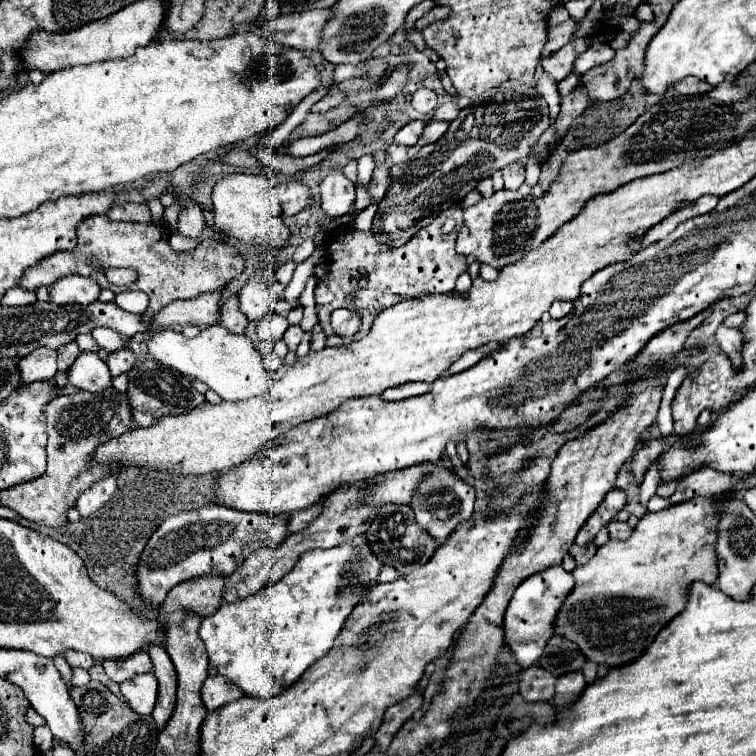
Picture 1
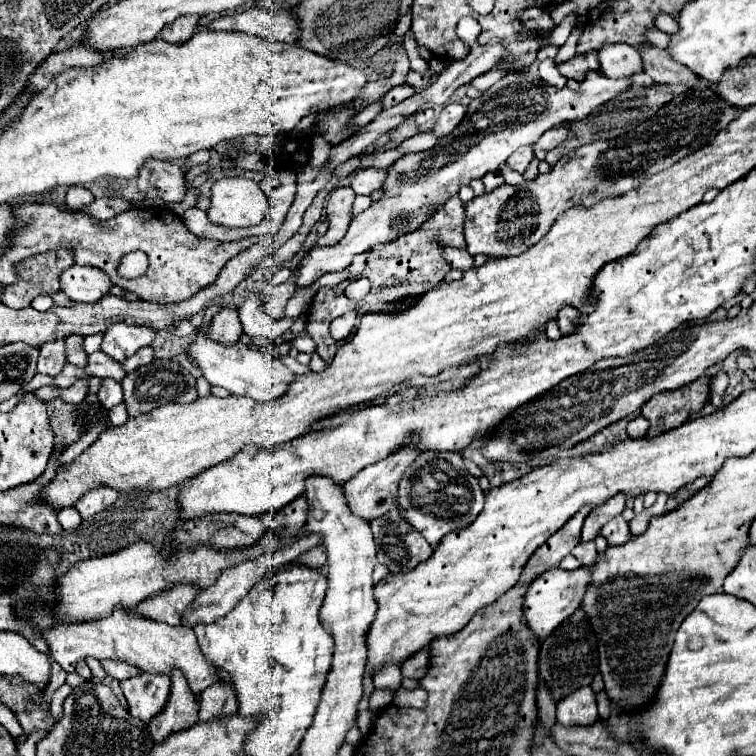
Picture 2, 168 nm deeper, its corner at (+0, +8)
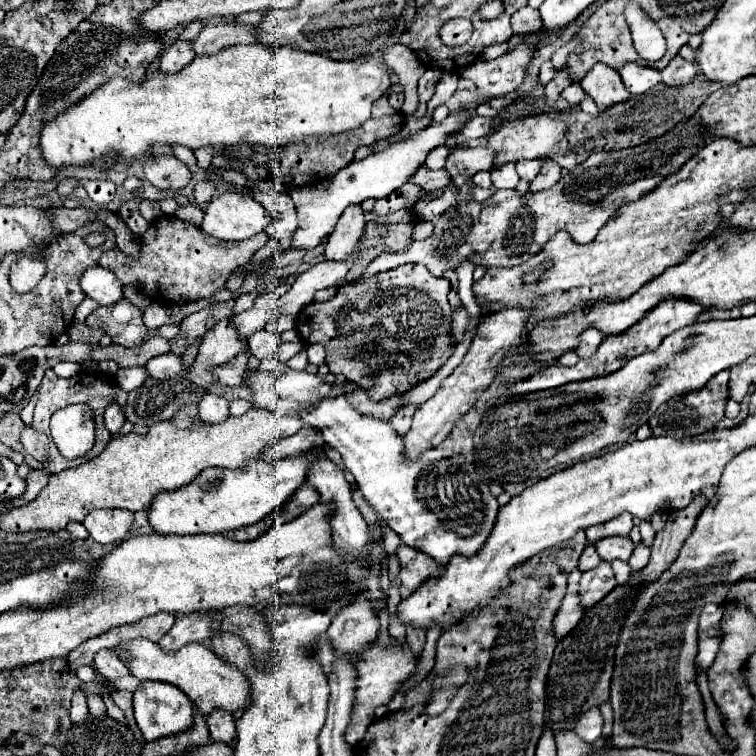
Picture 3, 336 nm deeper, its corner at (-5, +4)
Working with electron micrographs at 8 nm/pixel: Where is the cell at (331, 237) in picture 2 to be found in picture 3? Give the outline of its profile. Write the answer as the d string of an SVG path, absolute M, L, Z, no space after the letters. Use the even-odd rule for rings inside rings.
M351 204L351 208L345 208L343 216L335 224L335 232L331 232L327 244L325 244L325 258L327 260L345 260L349 252L357 246L359 238L365 230L365 218L361 206Z

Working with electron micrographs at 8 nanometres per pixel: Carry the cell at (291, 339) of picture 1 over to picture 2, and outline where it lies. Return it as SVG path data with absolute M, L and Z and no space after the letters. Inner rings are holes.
M298 334L298 336L292 340L292 344L294 344L294 348L300 350L300 352L312 354L312 352L316 350L316 344L314 344L314 340L312 340L308 334Z

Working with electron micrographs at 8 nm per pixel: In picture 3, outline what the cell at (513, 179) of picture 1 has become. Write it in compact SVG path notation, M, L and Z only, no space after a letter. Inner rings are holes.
M535 158L535 160L519 160L517 162L517 172L527 182L531 182L539 174L539 168L541 168L541 160L539 158Z

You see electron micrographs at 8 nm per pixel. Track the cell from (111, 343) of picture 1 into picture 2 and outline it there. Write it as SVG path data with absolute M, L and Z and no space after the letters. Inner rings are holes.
M112 324L104 332L104 340L100 350L116 362L134 356L140 348L150 346L156 338L158 330L148 326L126 326L126 324Z

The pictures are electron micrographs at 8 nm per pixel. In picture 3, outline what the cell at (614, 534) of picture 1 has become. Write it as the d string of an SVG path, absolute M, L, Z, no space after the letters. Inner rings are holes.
M611 536L611 538L605 538L605 540L599 540L595 544L599 556L603 556L603 560L613 560L613 558L619 558L619 560L629 560L631 552L633 552L633 542L629 536L625 538L619 538L619 536Z

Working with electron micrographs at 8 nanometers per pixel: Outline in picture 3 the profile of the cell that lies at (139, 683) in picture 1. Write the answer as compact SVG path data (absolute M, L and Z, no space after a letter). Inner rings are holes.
M141 682L139 688L133 692L133 708L137 726L147 742L187 730L193 718L193 704L191 700L187 700L187 694L179 692L179 688L175 688L173 684L163 682Z

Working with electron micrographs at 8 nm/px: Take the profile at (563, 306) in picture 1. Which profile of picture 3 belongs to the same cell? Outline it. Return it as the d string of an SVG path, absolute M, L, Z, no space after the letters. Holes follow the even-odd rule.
M585 328L579 334L579 348L575 348L575 354L579 358L589 358L597 350L601 340L603 340L603 334L597 328Z

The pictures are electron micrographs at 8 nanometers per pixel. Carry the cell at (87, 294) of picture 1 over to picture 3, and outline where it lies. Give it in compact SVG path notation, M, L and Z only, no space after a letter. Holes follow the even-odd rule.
M101 266L87 268L79 278L79 284L85 296L93 298L99 306L109 306L123 298L123 284L119 278Z

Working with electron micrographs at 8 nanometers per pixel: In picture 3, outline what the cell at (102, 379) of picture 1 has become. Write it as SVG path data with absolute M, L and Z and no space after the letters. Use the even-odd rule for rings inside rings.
M113 402L111 406L107 406L103 418L105 418L105 426L107 426L107 430L109 430L111 434L119 432L119 428L127 422L127 418L125 418L125 414L123 414L123 408L121 408L117 402Z

